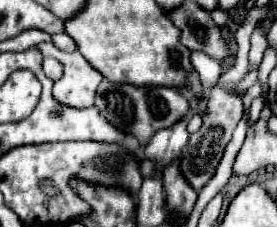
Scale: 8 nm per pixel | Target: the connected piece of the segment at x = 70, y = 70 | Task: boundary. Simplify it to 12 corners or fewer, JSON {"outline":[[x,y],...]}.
{"outline":[[40,43],[42,55],[64,65],[54,83],[54,99],[74,109],[94,105],[104,79],[80,51],[58,51]]}

